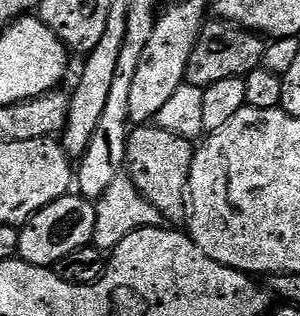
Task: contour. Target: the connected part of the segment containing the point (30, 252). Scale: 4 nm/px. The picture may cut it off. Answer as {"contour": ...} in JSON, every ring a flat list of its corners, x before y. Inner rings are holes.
{"contour":[[67,194,44,206,31,220,21,225,18,233,18,256,25,264,35,264,38,268,50,268,58,263,60,258,72,254,72,250,80,250,87,247,94,239,96,230,96,210,94,204,81,194]]}

